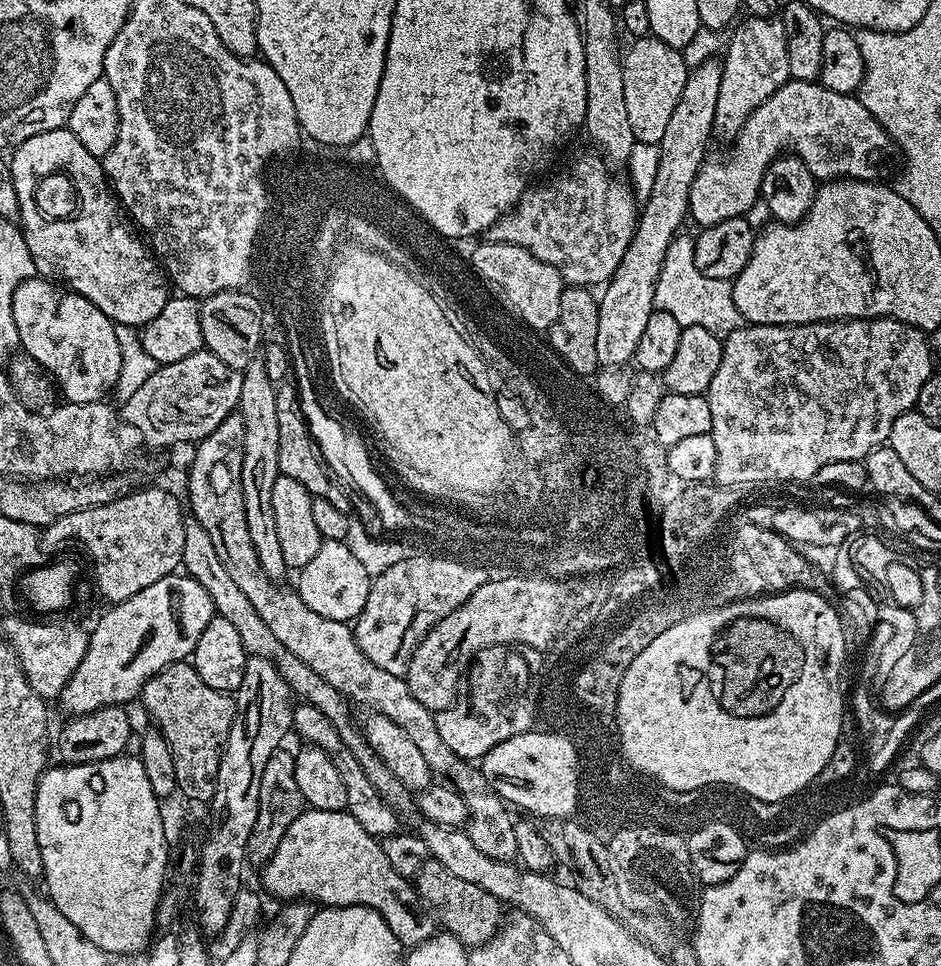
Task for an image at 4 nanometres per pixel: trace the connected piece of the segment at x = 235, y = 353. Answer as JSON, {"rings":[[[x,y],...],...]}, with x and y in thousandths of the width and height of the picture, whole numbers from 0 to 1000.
{"rings":[[[259,301],[233,302],[211,312],[217,360],[256,386],[268,373],[273,372],[278,360],[276,351],[281,348],[281,319],[274,307]]]}

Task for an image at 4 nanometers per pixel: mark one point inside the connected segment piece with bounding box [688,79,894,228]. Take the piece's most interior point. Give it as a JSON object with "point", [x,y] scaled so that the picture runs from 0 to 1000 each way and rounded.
{"point":[887,140]}

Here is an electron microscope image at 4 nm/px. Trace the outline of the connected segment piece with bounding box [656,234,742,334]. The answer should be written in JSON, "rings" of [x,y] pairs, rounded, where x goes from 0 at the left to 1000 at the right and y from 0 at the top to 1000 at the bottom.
{"rings":[[[719,243],[708,259],[704,277],[697,293],[697,319],[712,325],[724,340],[747,337],[762,346],[773,346],[787,339],[784,317],[780,317],[780,304],[775,291],[750,288],[742,275],[738,275],[738,248],[734,243]]]}

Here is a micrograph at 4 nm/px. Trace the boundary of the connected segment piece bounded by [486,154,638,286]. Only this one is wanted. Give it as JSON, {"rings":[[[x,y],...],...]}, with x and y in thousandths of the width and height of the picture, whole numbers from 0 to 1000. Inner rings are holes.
{"rings":[[[637,160],[621,161],[575,195],[562,194],[532,228],[519,235],[518,251],[538,251],[563,259],[567,267],[589,275],[600,295],[645,294],[670,255],[678,227],[673,192],[649,182],[645,173]]]}

